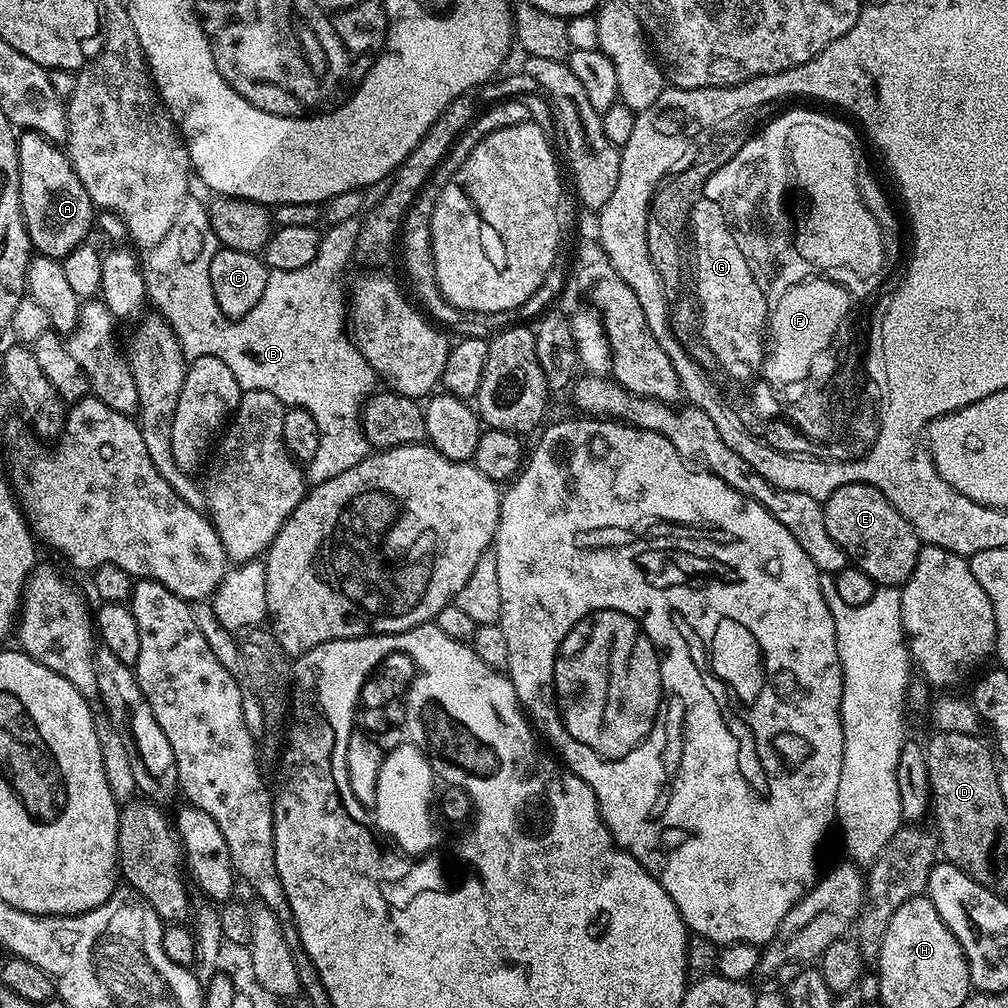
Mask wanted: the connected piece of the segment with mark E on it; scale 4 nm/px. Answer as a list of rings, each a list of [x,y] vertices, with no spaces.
[[[869,484],[838,486],[823,505],[826,531],[855,567],[865,572],[877,586],[904,584],[915,568],[922,542],[903,511],[894,507],[882,490]]]

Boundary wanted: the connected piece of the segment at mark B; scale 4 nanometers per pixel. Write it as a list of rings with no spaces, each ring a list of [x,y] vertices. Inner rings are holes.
[[[195,198],[185,200],[182,210],[178,210],[178,218],[174,218],[174,224],[170,226],[170,230],[166,230],[166,238],[162,238],[162,242],[158,242],[147,253],[148,266],[146,264],[144,272],[147,299],[151,307],[153,304],[156,307],[153,309],[172,327],[180,349],[189,361],[207,356],[218,358],[234,374],[244,392],[266,390],[284,405],[305,408],[313,415],[320,437],[317,454],[306,464],[306,480],[312,486],[330,478],[338,478],[342,470],[358,466],[358,462],[370,455],[370,445],[361,428],[361,412],[365,401],[373,395],[378,377],[370,362],[366,362],[366,358],[356,347],[353,337],[344,333],[346,298],[340,294],[340,275],[356,256],[360,221],[361,217],[355,216],[346,218],[346,222],[331,225],[327,229],[329,232],[325,231],[320,237],[314,262],[302,266],[302,270],[286,270],[282,273],[284,288],[276,292],[276,320],[230,320],[226,314],[222,314],[210,286],[210,262],[218,247],[216,235],[210,226],[207,207],[203,203],[200,205]]]

